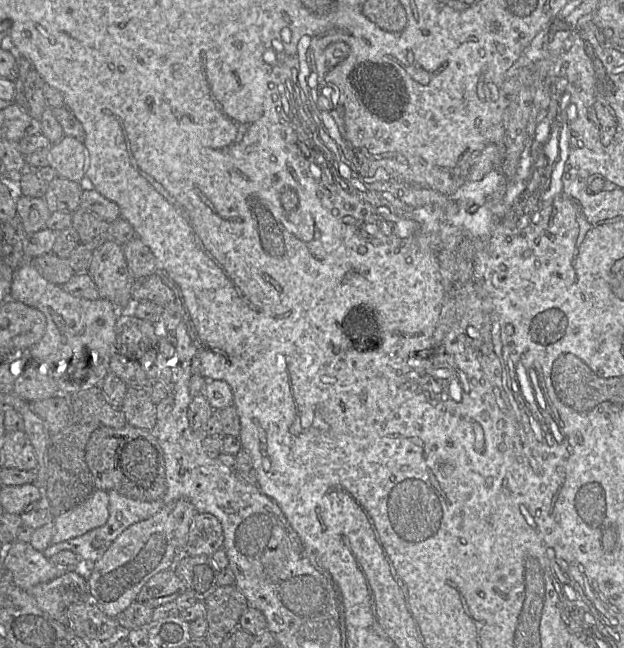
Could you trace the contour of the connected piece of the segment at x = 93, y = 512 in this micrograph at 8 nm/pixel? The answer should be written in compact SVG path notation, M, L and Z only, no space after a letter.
M94 490L93 494L78 506L54 518L52 544L75 538L103 526L109 517L107 491Z

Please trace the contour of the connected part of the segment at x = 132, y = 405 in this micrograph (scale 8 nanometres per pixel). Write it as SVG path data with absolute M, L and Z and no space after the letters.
M128 387L120 410L126 424L153 430L156 425L156 405L152 402L148 388Z

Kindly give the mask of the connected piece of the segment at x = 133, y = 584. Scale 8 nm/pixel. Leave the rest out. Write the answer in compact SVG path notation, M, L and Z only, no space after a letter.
M180 499L175 504L165 505L152 517L134 523L125 529L111 543L102 557L89 566L86 574L89 595L107 616L116 618L118 614L136 601L142 587L151 577L161 571L173 569L178 558L184 554L190 526L197 513L194 505L185 499Z

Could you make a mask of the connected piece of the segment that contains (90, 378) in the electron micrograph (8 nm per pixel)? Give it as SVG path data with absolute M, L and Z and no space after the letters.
M31 259L24 261L15 270L9 299L34 307L44 314L45 333L28 350L28 355L44 365L59 394L67 396L100 386L110 372L109 361L115 353L115 325L120 312L109 300L72 296L61 286L44 279L31 264Z

